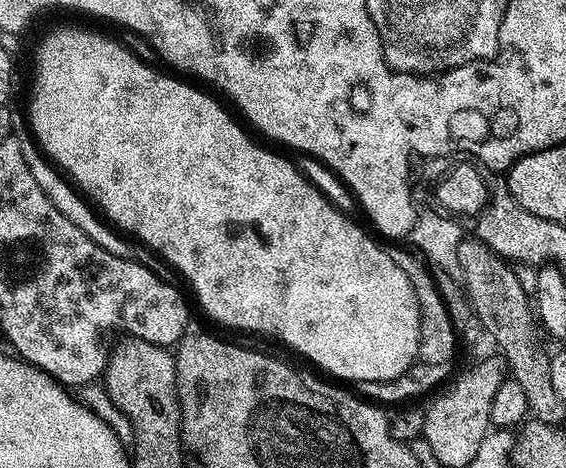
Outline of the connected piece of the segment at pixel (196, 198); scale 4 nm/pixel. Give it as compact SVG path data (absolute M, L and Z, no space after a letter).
M57 28L37 48L37 73L33 76L28 127L46 157L100 209L110 225L152 248L166 264L176 271L178 268L189 279L190 286L197 291L202 310L211 319L229 328L274 336L299 355L306 356L315 367L341 380L387 382L402 376L418 359L421 337L419 302L411 278L399 270L388 251L385 253L355 221L348 220L315 185L308 184L304 174L287 157L256 144L207 93L173 76L156 72L151 65L132 56L123 45L97 32L88 32L85 28Z

